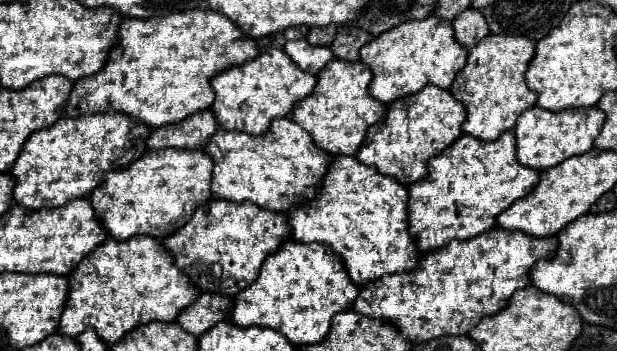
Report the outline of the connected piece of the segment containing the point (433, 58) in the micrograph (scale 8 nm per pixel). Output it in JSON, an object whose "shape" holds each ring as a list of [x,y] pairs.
{"shape":[[[430,16],[426,20],[404,22],[360,48],[360,62],[372,70],[370,96],[382,104],[396,98],[420,92],[426,84],[450,88],[454,76],[466,64],[468,50],[454,40],[454,30],[448,20]]]}

